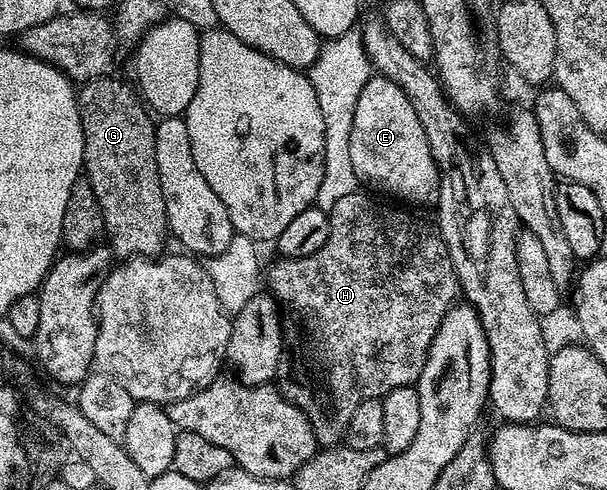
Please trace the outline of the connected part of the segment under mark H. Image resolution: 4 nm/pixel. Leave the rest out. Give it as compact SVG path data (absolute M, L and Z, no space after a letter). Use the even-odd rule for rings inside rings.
M357 192L350 196L345 196L343 200L338 200L334 208L328 215L330 220L330 236L326 236L326 244L318 248L310 256L301 258L281 258L275 259L276 263L266 270L267 293L276 299L281 307L289 306L292 311L286 314L287 321L283 323L284 328L284 354L282 366L288 370L288 378L296 386L283 387L282 393L285 398L289 398L293 404L307 416L312 423L312 431L317 443L324 448L336 448L345 441L349 433L351 418L354 416L355 408L365 398L383 399L385 394L389 394L394 388L413 385L420 379L422 368L428 359L430 344L446 316L446 312L453 306L458 298L458 285L455 270L451 264L451 258L447 252L447 246L443 242L437 227L427 222L424 218L419 218L416 214L411 214L408 210L399 210L396 206L387 206L384 202L375 202L372 198L367 198L363 192Z

